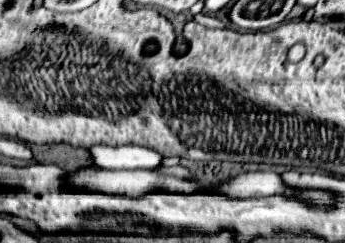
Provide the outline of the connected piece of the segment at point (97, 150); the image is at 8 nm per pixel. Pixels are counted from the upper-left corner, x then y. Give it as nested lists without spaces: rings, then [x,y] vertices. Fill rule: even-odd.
[[[119,145],[119,147],[89,147],[91,161],[99,169],[157,169],[161,165],[161,155],[155,149],[139,145]]]

